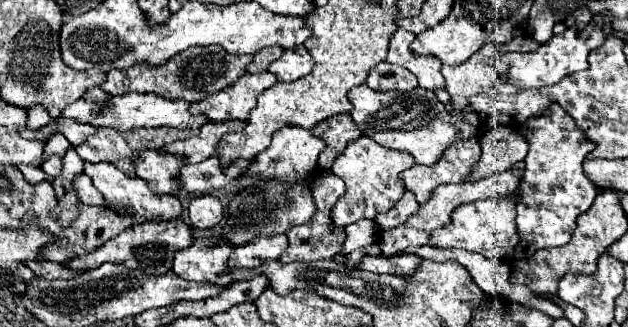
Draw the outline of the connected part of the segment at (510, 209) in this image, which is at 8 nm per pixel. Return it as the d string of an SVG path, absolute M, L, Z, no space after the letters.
M508 196L464 204L452 212L452 222L448 226L434 230L430 236L430 246L434 248L464 248L490 260L510 260L514 256L514 248L520 242L516 228L516 204L508 200Z

